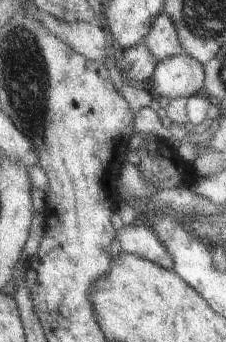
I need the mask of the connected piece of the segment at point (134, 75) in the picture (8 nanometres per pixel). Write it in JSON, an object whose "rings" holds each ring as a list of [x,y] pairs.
{"rings":[[[143,43],[121,50],[117,62],[124,80],[134,84],[149,80],[159,64],[158,58]]]}

